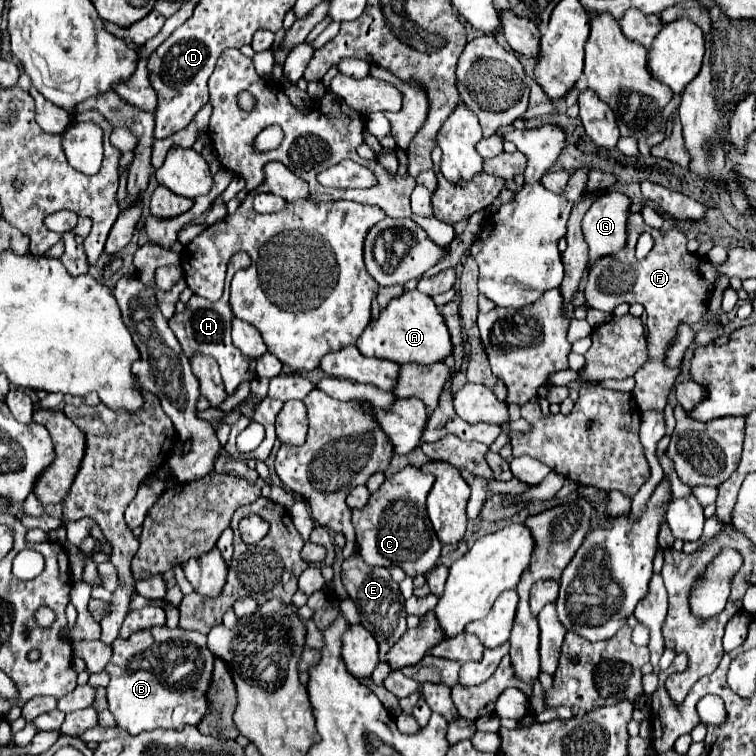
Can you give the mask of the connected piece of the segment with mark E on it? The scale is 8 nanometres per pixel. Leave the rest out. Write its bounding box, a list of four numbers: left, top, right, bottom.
[342,555,406,687]

